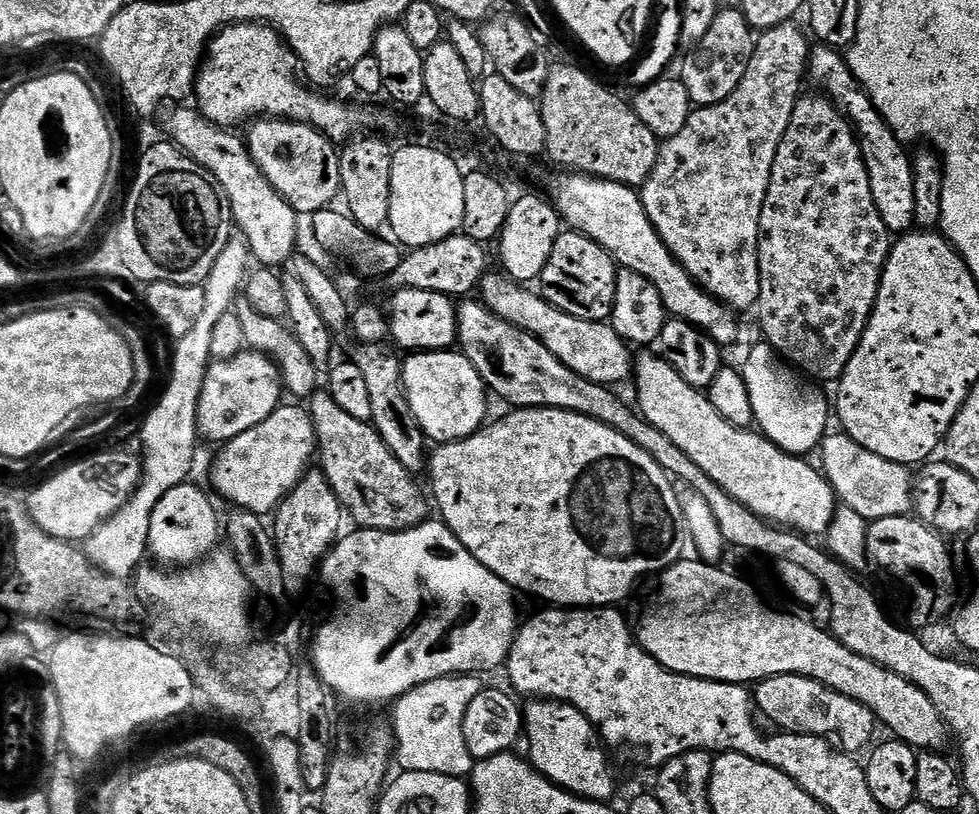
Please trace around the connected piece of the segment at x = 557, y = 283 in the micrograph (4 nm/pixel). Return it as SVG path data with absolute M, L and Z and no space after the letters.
M564 230L558 242L554 242L554 251L550 253L550 262L546 262L546 270L542 270L538 291L545 300L558 306L558 310L574 314L574 318L604 322L612 314L617 271L616 259L598 246L598 242L581 232Z

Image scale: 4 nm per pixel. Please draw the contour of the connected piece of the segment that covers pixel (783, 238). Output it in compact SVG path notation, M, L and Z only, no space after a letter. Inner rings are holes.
M823 94L817 96L801 95L794 106L794 114L790 118L790 126L786 126L786 134L778 146L778 154L774 158L774 170L770 178L770 186L766 194L766 202L762 206L760 219L760 233L758 234L758 266L760 267L760 292L756 314L760 320L762 336L777 353L793 367L796 367L807 377L825 384L824 382L837 383L846 366L853 357L854 350L862 338L876 304L880 279L888 261L888 254L892 251L894 240L890 235L886 222L878 214L878 206L874 206L874 194L870 194L870 178L866 170L866 162L862 158L860 139L852 129L848 117Z

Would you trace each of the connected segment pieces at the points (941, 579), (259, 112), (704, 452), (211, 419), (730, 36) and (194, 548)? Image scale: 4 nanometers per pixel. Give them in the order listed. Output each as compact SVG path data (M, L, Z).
M912 514L873 520L868 525L869 557L878 567L896 576L897 582L908 595L904 612L908 615L909 629L921 630L938 623L948 611L953 611L957 603L956 572L952 569L952 556L944 540L945 537L935 528Z
M258 23L230 24L221 28L210 41L206 59L201 63L200 70L196 74L194 100L197 100L195 103L198 105L198 111L205 118L229 130L235 129L237 127L235 124L242 123L241 125L243 125L245 122L251 122L257 118L283 118L297 120L300 124L311 124L333 142L351 141L361 131L359 128L367 122L367 114L356 104L343 104L340 100L319 96L318 93L311 92L311 90L316 91L298 75L296 53L292 51L276 29Z
M648 350L641 352L644 353L641 356L639 353L634 360L634 381L635 403L644 419L662 430L674 446L690 454L711 480L754 514L809 538L816 538L819 532L820 535L827 533L838 501L832 485L815 463L807 464L803 455L784 452L759 431L736 428L726 422L726 418L714 410L707 395L685 382L663 355L651 356Z
M253 350L240 352L229 360L218 360L208 366L201 397L198 398L197 426L205 440L227 442L238 438L250 426L258 426L274 410L281 407L282 383L280 369L275 360L265 353Z
M721 8L714 18L710 30L693 48L687 49L684 65L678 72L678 78L686 86L686 94L693 105L705 108L722 102L738 90L750 58L754 58L757 33L750 26L740 8Z
M185 482L174 486L172 490L156 505L153 518L150 520L150 534L148 551L151 559L154 558L160 564L180 564L176 566L191 566L199 564L205 556L209 555L217 547L216 539L221 539L222 524L216 521L216 512L208 501L208 496L200 488L195 488L192 482Z

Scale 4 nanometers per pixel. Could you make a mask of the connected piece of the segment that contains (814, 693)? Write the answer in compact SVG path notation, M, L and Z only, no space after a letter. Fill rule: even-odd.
M771 676L769 680L759 681L754 688L756 707L761 713L764 712L777 725L777 729L785 732L794 732L802 736L823 736L833 748L839 748L849 754L859 753L859 748L867 742L868 736L860 724L847 724L848 697L841 696L819 684L816 680L807 680L805 676Z

